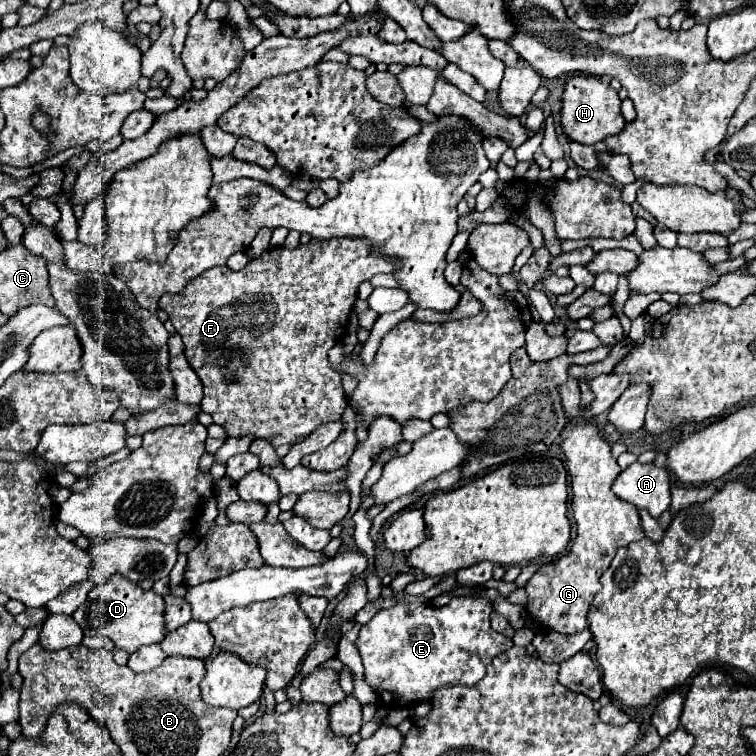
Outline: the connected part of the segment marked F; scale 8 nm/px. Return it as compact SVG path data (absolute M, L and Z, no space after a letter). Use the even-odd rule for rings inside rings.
M335 238L335 240L309 240L305 246L297 246L293 250L289 248L269 248L261 258L251 260L243 270L233 272L227 266L215 266L207 272L203 272L199 278L191 280L181 294L165 294L159 300L159 308L169 314L169 320L173 322L175 330L181 334L183 344L185 344L185 356L191 368L197 372L199 380L203 382L203 400L201 400L201 410L213 416L213 422L225 428L227 436L245 436L245 434L255 434L259 438L269 440L275 448L283 444L297 444L299 440L305 440L315 428L335 422L343 416L347 408L347 396L343 384L341 384L341 374L337 374L327 360L329 348L333 348L337 342L343 340L343 334L347 330L347 320L353 310L353 304L357 300L357 286L363 280L371 280L375 274L391 274L399 270L399 260L387 260L385 256L375 256L371 254L371 242L367 238Z

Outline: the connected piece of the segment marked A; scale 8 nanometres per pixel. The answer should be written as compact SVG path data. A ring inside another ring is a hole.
M633 462L613 482L613 494L637 508L649 510L653 518L659 518L671 504L669 474L663 466L649 462Z

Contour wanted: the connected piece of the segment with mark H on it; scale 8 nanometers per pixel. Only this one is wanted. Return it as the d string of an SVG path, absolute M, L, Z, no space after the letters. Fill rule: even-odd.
M573 76L569 78L563 92L563 108L561 108L561 126L563 134L579 144L597 144L607 136L615 136L625 128L625 120L621 116L621 98L611 88L609 80L593 78L593 76Z

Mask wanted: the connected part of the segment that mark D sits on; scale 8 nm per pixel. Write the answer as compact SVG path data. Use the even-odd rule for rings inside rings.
M111 576L111 580L97 584L89 592L85 604L73 612L73 618L79 622L85 636L105 634L115 642L117 648L123 648L129 654L133 654L141 646L159 644L165 638L167 630L163 614L165 614L163 596L155 594L153 590L143 590L125 576Z

